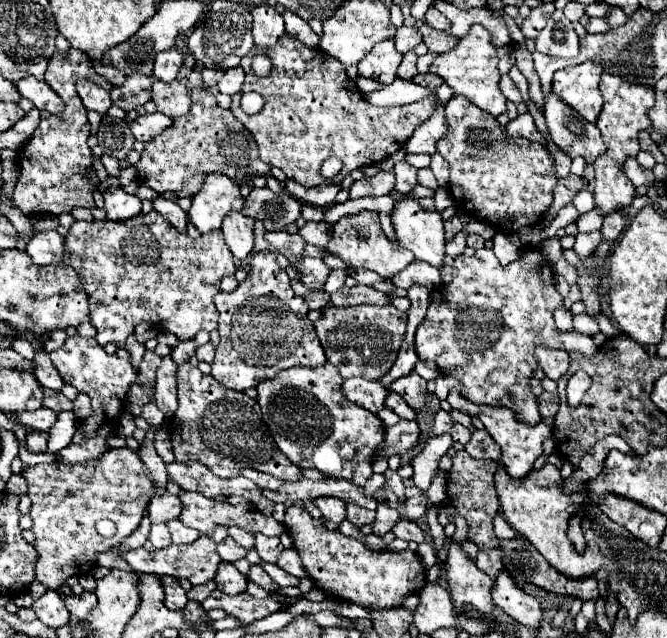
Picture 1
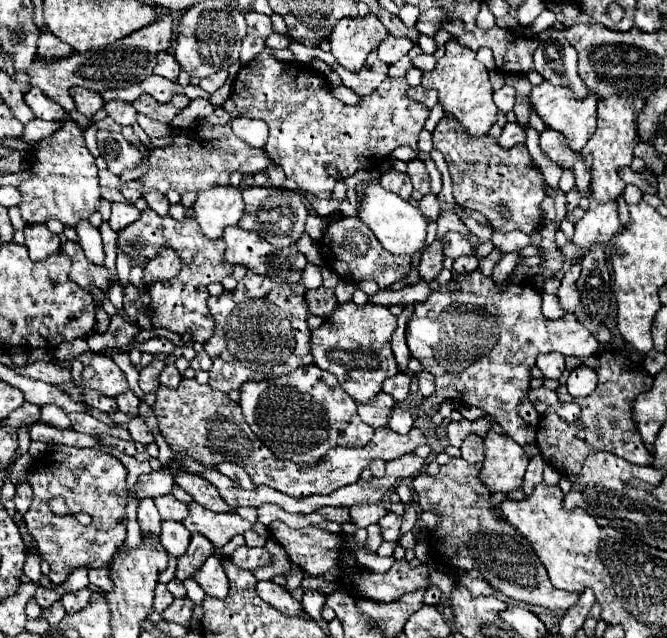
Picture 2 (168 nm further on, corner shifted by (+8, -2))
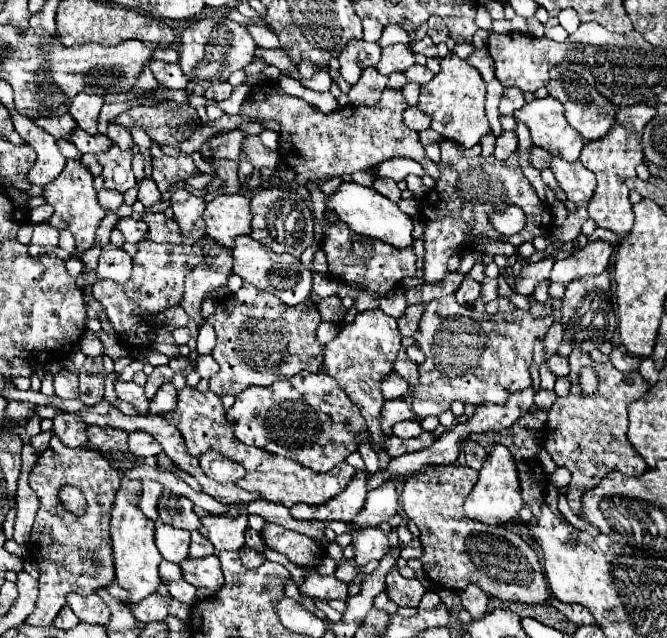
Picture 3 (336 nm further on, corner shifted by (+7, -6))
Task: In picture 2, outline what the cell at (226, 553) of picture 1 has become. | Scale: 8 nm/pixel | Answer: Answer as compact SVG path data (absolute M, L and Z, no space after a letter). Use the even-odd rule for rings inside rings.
M242 546L230 558L232 558L232 562L236 566L246 568L246 570L254 570L254 568L270 564L270 554L268 554L266 548L248 548L248 546Z

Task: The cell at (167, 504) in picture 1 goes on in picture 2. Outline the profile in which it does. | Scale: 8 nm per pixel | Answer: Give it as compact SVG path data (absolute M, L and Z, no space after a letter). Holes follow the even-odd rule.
M172 494L156 498L156 506L162 518L172 518L172 520L184 520L188 516L188 506L180 500L176 500Z

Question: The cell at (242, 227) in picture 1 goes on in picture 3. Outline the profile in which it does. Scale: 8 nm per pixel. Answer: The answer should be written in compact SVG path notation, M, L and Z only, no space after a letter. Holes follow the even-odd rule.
M237 236L235 248L233 248L233 274L241 276L245 282L253 284L259 290L267 290L275 294L279 300L283 300L289 306L301 304L309 300L311 294L311 282L313 274L307 270L301 260L293 254L275 254L273 250L265 248L251 236Z

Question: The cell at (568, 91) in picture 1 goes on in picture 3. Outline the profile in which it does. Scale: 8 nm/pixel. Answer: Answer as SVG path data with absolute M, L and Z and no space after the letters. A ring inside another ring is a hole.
M551 96L535 98L515 110L515 118L529 126L533 144L561 156L567 162L579 160L585 138L565 120L563 104L559 100Z

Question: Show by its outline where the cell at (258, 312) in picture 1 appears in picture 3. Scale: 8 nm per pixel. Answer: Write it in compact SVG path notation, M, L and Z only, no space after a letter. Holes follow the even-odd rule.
M251 284L223 300L207 322L217 332L217 344L211 356L221 370L209 380L209 390L217 396L237 396L247 386L271 386L281 378L295 376L299 372L319 372L323 362L323 346L317 342L315 330L321 324L321 316L313 302L297 306L283 304L271 292L261 292Z

